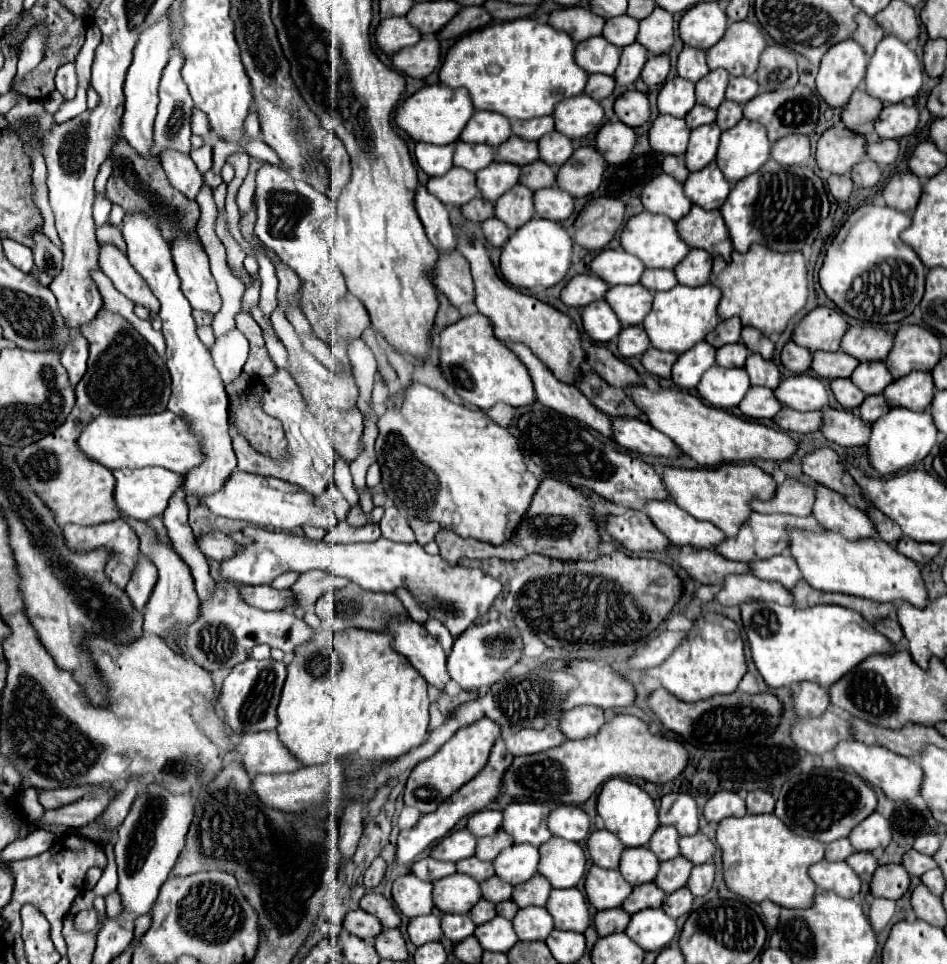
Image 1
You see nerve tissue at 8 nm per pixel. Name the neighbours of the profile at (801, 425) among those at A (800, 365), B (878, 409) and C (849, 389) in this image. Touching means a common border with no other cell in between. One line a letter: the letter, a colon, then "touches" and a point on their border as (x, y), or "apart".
A: apart
B: apart
C: apart

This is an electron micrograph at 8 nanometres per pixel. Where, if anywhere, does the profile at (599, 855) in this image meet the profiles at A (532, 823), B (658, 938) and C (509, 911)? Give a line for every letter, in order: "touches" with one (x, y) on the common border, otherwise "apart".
A: apart
B: apart
C: apart

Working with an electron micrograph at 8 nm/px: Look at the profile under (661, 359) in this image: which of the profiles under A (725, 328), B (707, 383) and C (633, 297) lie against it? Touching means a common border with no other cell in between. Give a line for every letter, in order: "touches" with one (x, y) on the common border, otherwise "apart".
A: apart
B: apart
C: apart

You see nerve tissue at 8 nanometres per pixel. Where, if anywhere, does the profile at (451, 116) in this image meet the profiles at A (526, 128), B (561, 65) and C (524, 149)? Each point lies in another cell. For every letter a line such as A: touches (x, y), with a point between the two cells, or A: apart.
A: apart
B: touches (461, 87)
C: apart

